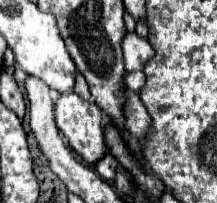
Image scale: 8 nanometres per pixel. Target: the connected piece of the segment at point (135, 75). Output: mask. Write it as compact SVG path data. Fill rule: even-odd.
M138 70L138 71L129 72L128 74L126 74L126 77L124 77L124 79L125 79L127 88L129 90L133 90L133 87L136 87L136 92L138 93L139 90L144 85L146 77L142 71Z

